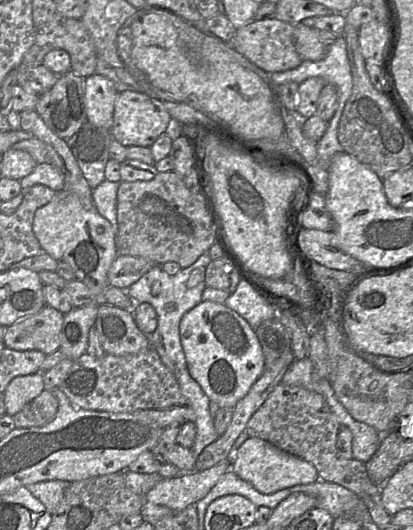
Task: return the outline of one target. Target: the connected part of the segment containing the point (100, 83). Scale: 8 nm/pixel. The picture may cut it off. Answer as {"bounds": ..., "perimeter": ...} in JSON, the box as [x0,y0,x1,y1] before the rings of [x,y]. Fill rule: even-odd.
{"bounds":[84,74,118,130],"perimeter":[[[99,74],[84,78],[86,119],[91,124],[111,130],[115,100],[118,95],[113,81]]]}

